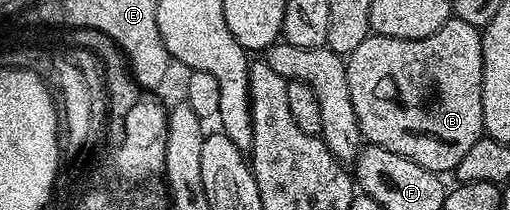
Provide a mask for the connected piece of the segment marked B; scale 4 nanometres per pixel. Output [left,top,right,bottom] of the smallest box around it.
[346,18,484,174]

